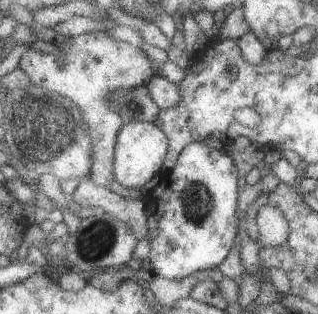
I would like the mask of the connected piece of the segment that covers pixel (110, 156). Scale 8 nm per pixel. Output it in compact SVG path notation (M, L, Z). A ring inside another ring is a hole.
M103 29L67 37L58 48L59 55L28 49L20 61L19 69L23 70L36 86L56 91L72 99L80 107L86 123L90 125L90 135L94 139L91 179L96 185L110 188L112 180L117 181L114 175L114 160L118 135L125 124L120 113L110 105L110 97L120 89L148 85L150 79L156 75L154 63L140 46L118 41Z

